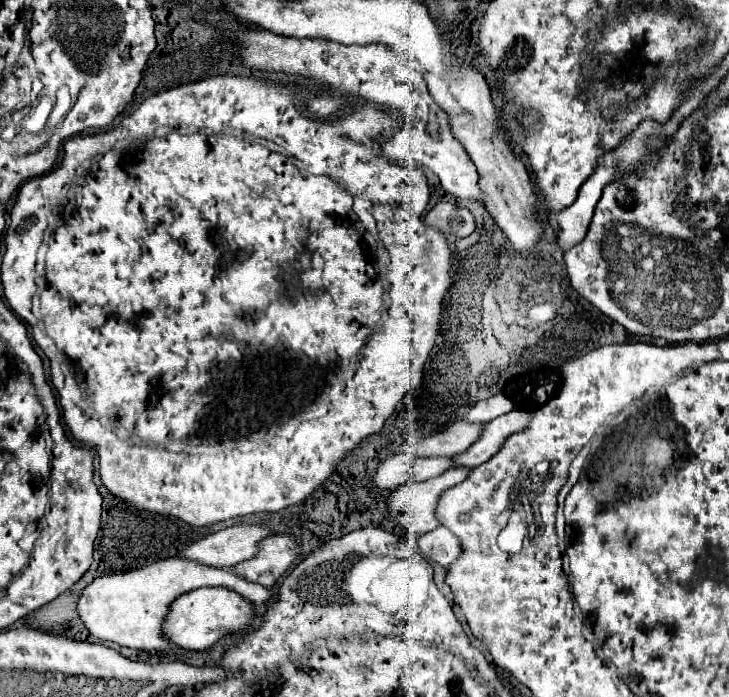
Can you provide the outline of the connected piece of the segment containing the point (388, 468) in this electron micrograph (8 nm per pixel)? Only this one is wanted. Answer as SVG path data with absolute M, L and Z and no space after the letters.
M395 454L387 458L383 464L377 466L373 474L373 484L381 490L393 490L399 484L409 482L411 472L411 456L409 454Z

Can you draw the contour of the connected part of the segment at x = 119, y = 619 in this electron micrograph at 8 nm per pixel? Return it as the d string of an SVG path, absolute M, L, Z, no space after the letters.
M167 558L133 572L113 572L95 578L89 586L83 588L79 596L77 614L89 634L99 640L137 650L167 650L173 646L161 636L161 622L171 602L183 592L205 586L221 586L233 592L241 592L241 596L253 604L265 604L271 598L271 592L267 588L243 580L229 568L211 568L203 564L191 564L191 560L183 558Z

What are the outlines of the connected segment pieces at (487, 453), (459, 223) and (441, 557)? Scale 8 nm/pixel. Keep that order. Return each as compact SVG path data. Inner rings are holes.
M513 410L509 414L503 414L503 416L487 422L483 426L483 434L479 436L479 440L475 444L471 444L471 448L467 448L467 452L453 456L455 466L475 468L475 466L483 464L485 460L489 460L501 448L501 444L507 440L507 436L511 436L513 432L519 432L527 426L529 416L531 414L525 410Z
M451 202L435 204L425 216L425 224L437 228L443 234L449 232L449 234L453 234L457 238L469 236L475 230L473 214L465 206L451 204Z
M439 526L417 540L417 546L425 558L435 560L439 566L447 568L447 564L455 562L461 554L461 544L457 536L447 532L447 528Z

